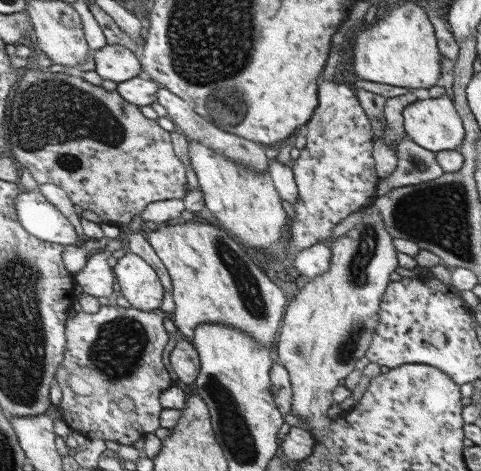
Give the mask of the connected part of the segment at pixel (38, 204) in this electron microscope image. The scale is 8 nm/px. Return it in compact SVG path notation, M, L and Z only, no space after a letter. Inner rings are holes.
M39 190L18 196L20 219L37 238L69 246L78 245L80 236L75 223Z

